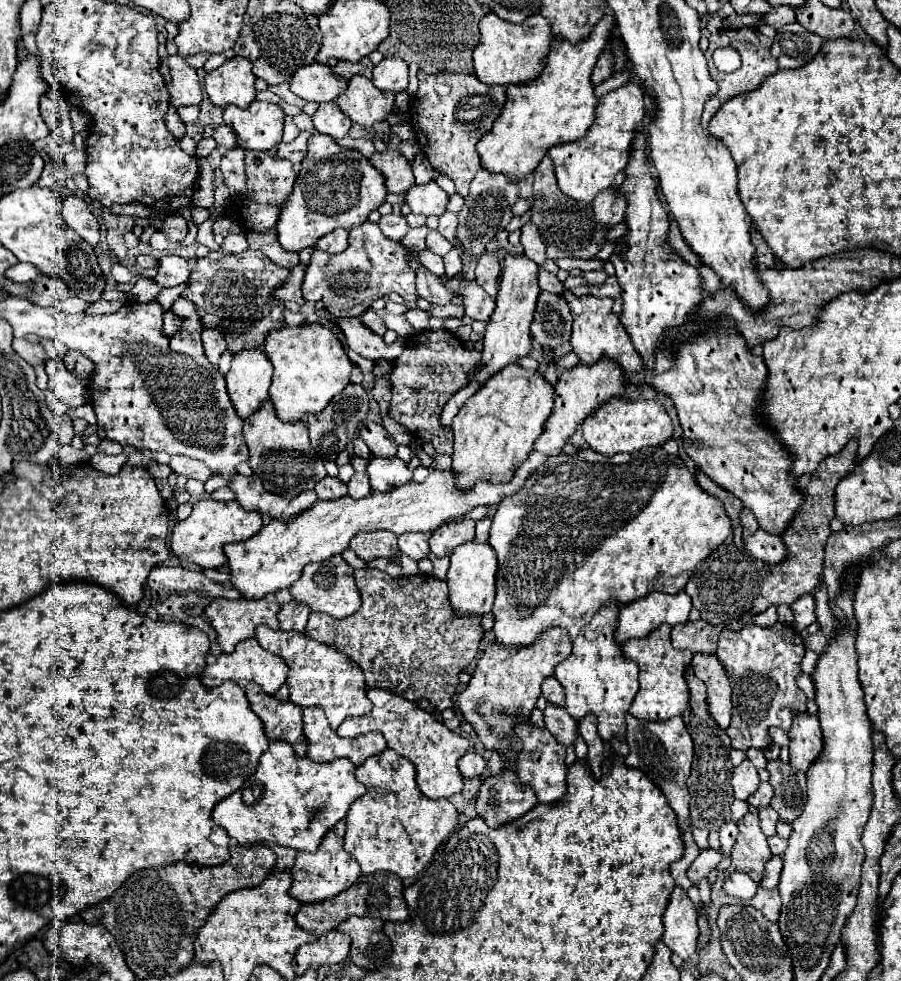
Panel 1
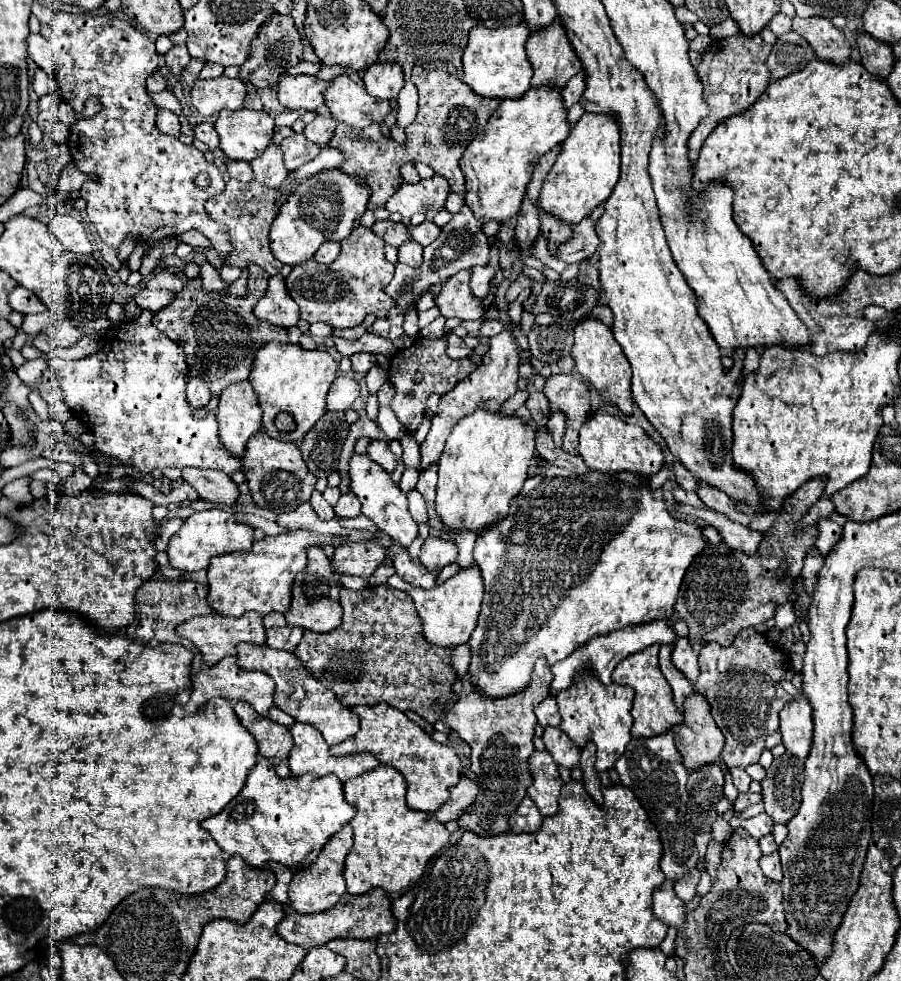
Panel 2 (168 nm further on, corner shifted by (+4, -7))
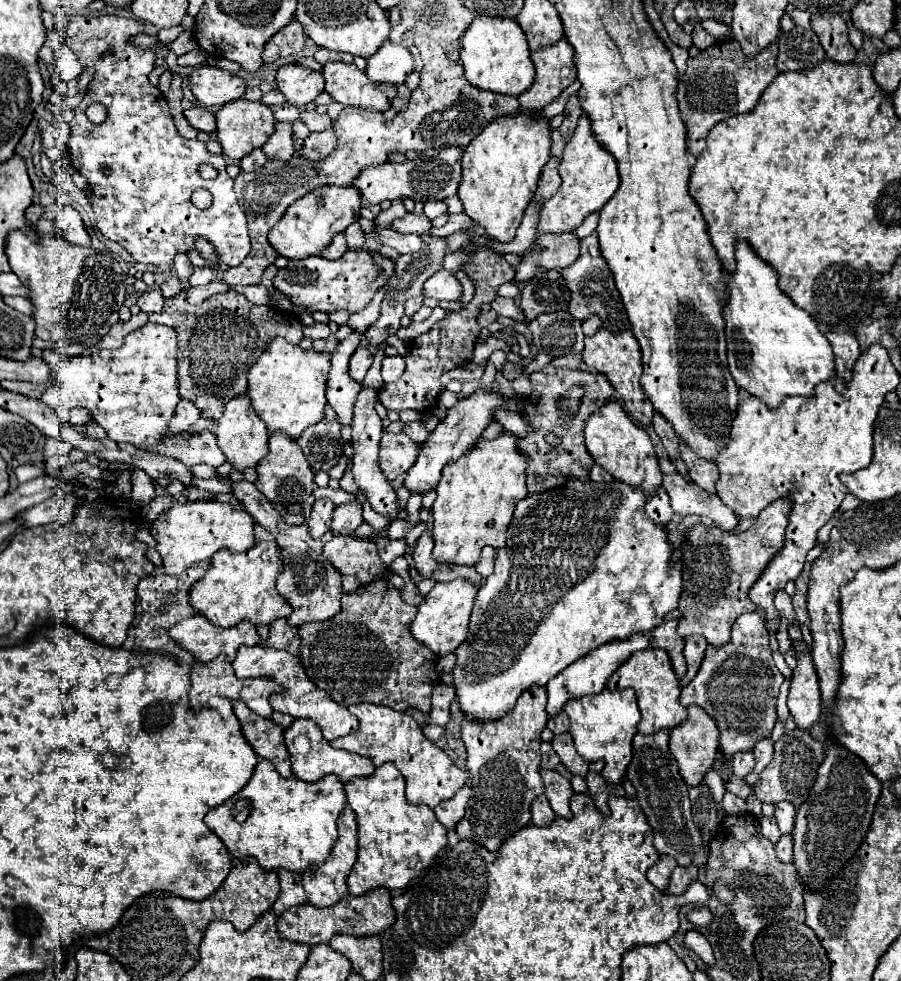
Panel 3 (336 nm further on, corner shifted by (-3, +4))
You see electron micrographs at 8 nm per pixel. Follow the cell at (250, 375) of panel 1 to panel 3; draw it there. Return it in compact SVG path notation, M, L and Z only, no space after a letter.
M248 392L232 398L226 404L224 414L216 426L216 436L218 436L218 446L226 454L228 462L232 462L234 468L240 472L248 466L256 466L268 454L268 428L264 428L264 420L256 416L256 410L248 400Z

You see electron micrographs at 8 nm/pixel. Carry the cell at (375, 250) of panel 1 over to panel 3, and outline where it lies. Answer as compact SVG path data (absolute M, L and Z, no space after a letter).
M348 250L340 260L324 260L322 256L290 260L286 268L278 270L274 278L274 286L284 296L288 296L296 306L306 308L310 314L312 312L330 314L336 310L346 310L348 314L356 314L370 304L374 292L386 286L390 276L394 276L392 260L380 254L372 254L372 256L368 254L368 258L364 258L364 250Z

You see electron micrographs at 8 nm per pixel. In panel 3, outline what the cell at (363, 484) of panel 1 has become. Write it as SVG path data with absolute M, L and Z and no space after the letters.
M354 498L346 504L336 506L334 520L332 520L332 532L348 536L362 524L362 504Z

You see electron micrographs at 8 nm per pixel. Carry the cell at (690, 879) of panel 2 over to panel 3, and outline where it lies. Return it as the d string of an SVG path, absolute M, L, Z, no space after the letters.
M690 864L690 866L676 866L670 878L670 886L668 886L668 894L684 894L686 888L698 878L698 866Z

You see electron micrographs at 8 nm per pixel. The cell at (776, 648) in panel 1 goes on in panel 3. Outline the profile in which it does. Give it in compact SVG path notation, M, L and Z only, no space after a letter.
M750 612L734 622L728 644L706 648L704 662L696 678L682 688L680 702L684 706L698 704L716 720L720 750L724 756L732 756L736 752L752 752L760 740L770 738L776 724L776 700L782 682L784 676L772 660L768 628L758 612Z

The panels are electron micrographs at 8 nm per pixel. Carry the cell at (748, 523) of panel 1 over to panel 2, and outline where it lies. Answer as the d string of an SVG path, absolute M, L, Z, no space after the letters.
M697 481L697 495L699 495L699 499L701 499L709 509L727 515L729 519L733 519L733 521L737 521L737 523L741 523L741 525L749 525L751 517L745 515L745 513L735 511L733 499L731 499L729 495L725 495L723 491L713 489L713 487L709 487L709 485L703 483L703 481Z

